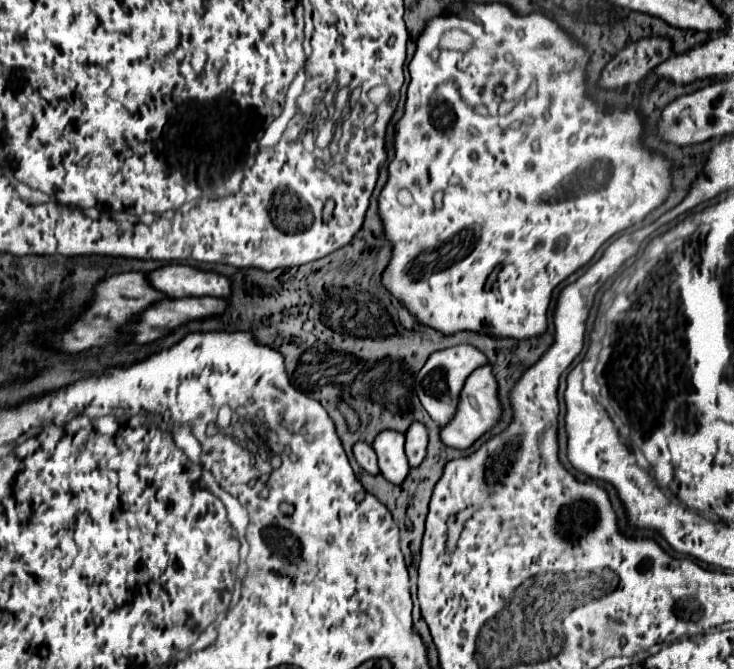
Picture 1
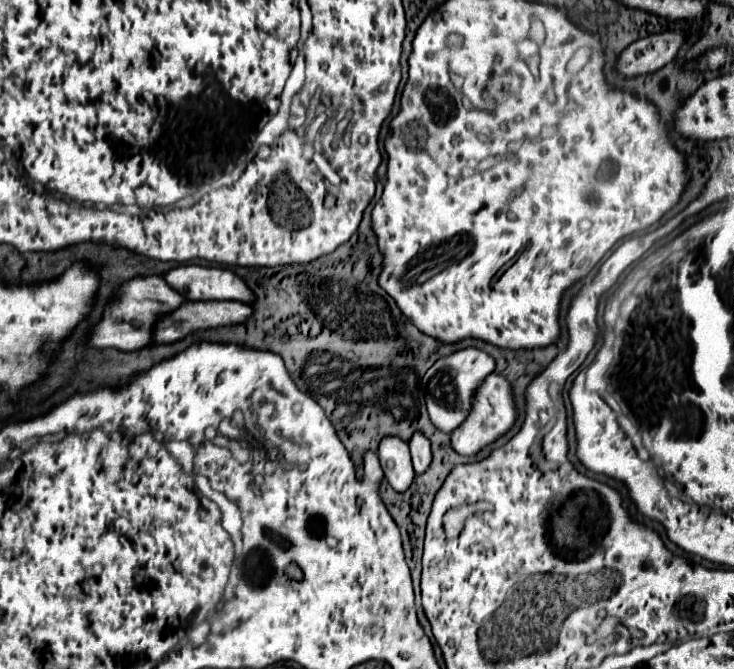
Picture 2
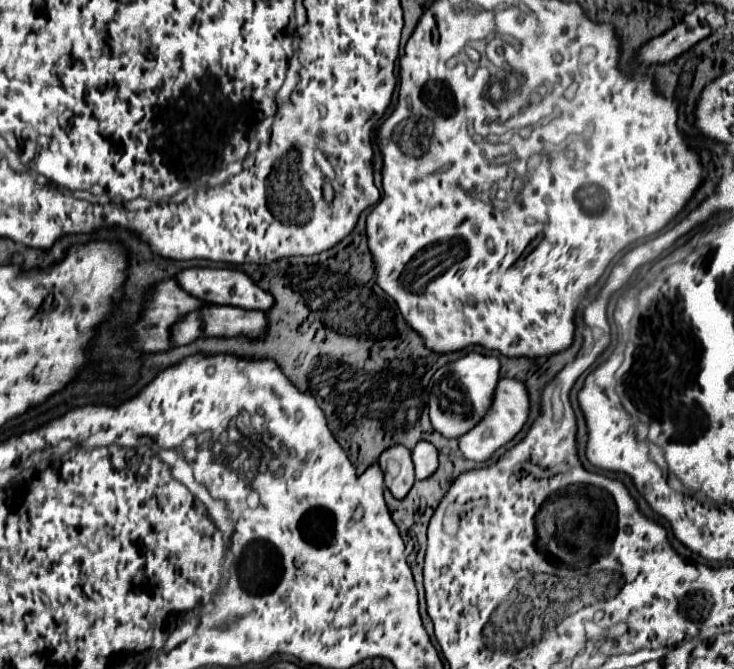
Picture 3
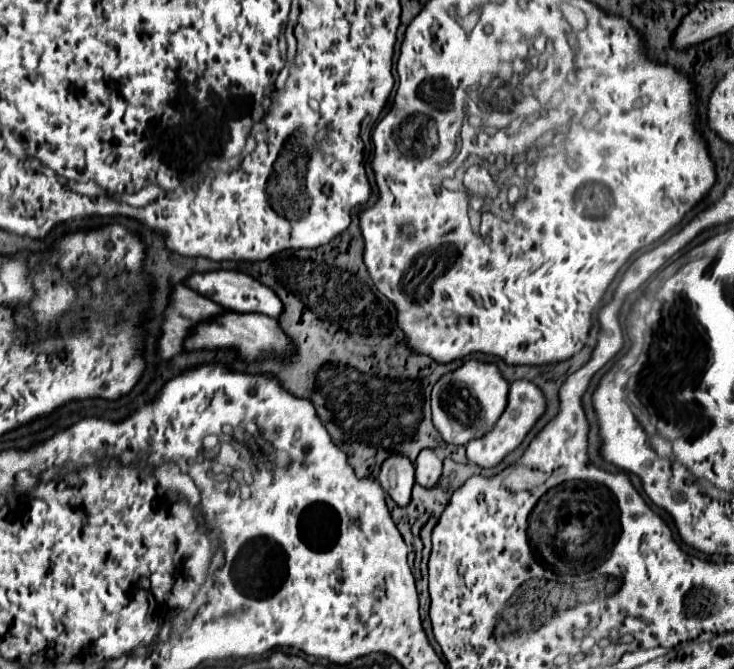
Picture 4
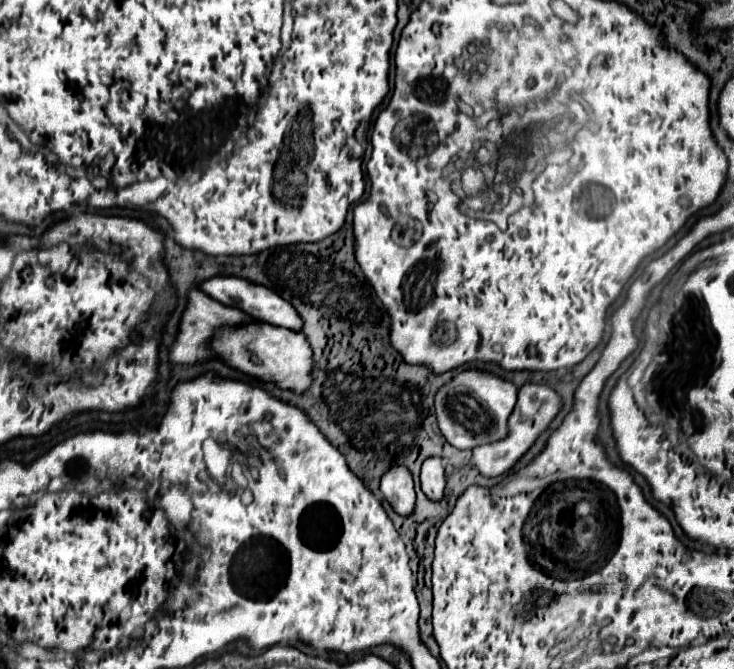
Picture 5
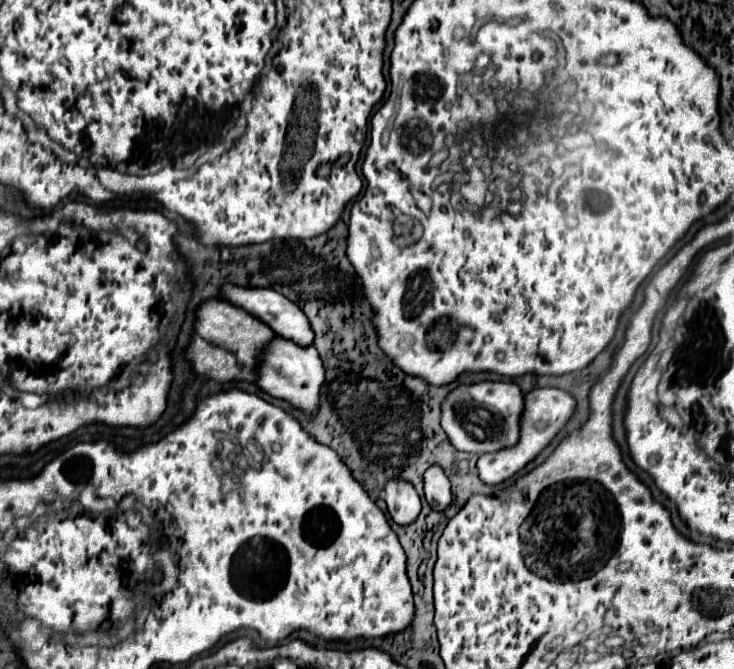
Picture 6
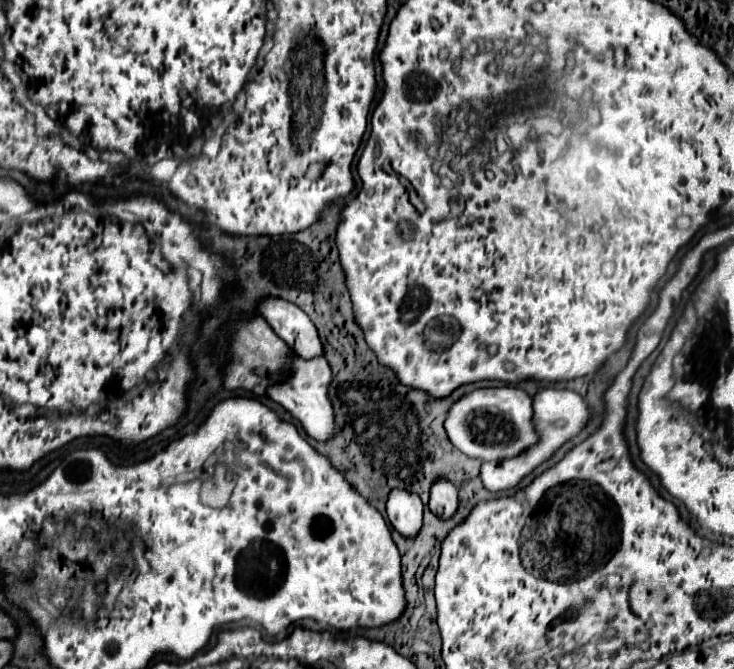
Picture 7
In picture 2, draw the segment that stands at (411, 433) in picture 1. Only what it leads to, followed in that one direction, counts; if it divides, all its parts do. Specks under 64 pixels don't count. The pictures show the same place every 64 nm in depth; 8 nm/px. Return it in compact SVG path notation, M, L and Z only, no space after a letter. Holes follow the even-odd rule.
M416 432L416 436L412 436L412 440L408 442L408 446L410 446L414 470L416 470L416 474L422 474L428 468L430 460L432 460L430 440L422 432Z

